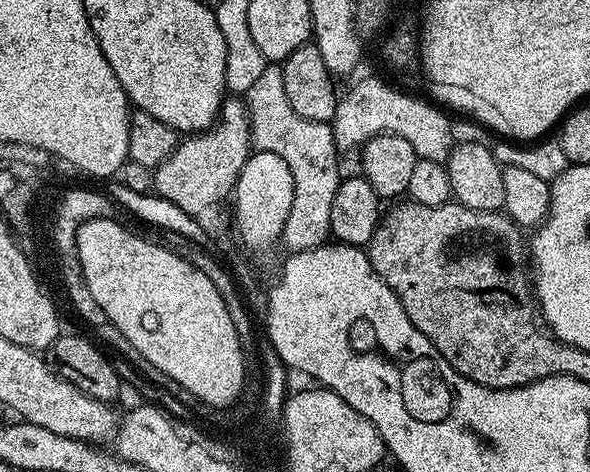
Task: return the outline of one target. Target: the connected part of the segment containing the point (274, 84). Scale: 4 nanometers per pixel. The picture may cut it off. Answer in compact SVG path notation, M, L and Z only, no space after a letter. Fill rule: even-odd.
M269 64L260 78L243 96L247 103L251 126L251 141L255 150L274 152L280 156L293 173L293 201L282 229L281 242L290 253L309 251L307 242L328 243L331 233L329 224L333 198L341 181L339 151L330 123L305 120L298 116L285 97L283 70L280 65Z

